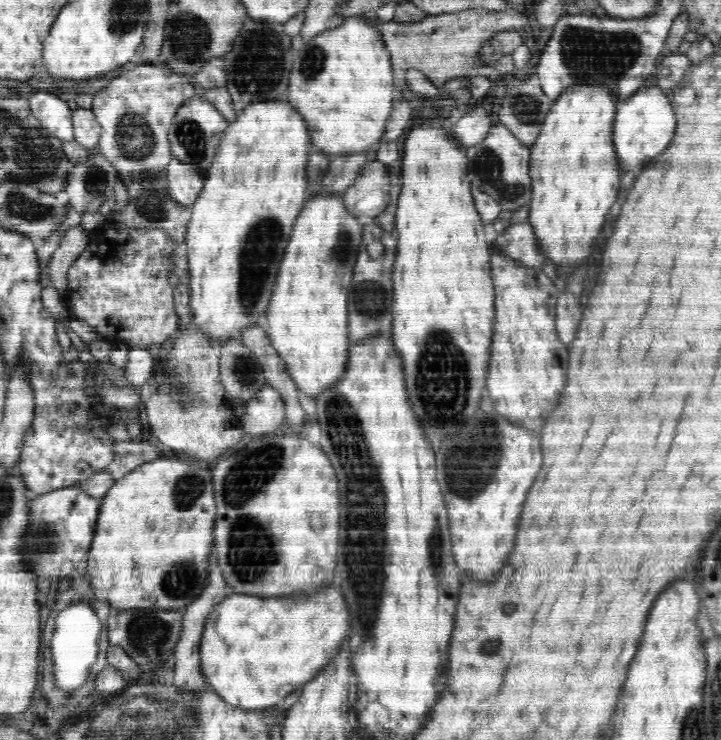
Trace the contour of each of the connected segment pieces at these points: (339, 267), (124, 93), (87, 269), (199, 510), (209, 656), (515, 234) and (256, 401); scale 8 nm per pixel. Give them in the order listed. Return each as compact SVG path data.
M322 194L322 196L312 197L307 199L304 203L304 208L299 214L295 225L293 226L292 238L286 246L286 254L282 258L282 270L278 270L278 286L274 286L274 298L270 298L270 306L268 306L268 312L266 312L266 320L268 320L268 332L267 336L272 340L271 345L274 347L274 350L278 352L278 356L282 358L282 362L286 365L287 372L290 372L290 376L294 378L296 386L310 394L313 398L317 398L318 394L322 390L326 390L328 386L332 386L336 380L342 378L344 370L346 370L346 360L348 360L348 306L346 306L346 288L350 286L352 282L352 274L354 274L354 262L358 258L358 253L363 252L362 243L363 236L366 234L364 227L366 225L366 220L361 219L357 216L351 215L344 205L344 199L342 199L342 194L331 196L331 194Z
M142 63L138 68L126 72L106 88L93 94L91 111L101 126L96 151L120 172L122 183L130 184L132 178L164 170L172 160L169 130L184 100L196 97L196 88L188 76L172 74L162 63Z
M106 219L90 231L89 245L67 271L68 292L64 301L68 317L86 322L96 334L117 346L126 344L127 348L148 349L152 344L166 345L182 330L175 309L173 279L170 276L173 274L172 254L176 248L172 237L166 231L158 229L158 226L146 228L125 223L123 219Z
M158 458L152 462L143 464L138 468L119 478L103 497L103 502L99 508L99 516L96 520L96 536L92 540L90 548L90 560L88 560L88 576L92 580L92 588L98 600L110 603L112 612L124 612L130 609L150 609L158 607L164 610L183 611L190 606L200 592L204 592L204 570L208 567L208 558L212 554L214 540L212 540L216 508L213 490L213 473L210 473L202 463L190 462L190 460L172 460L172 458Z
M330 584L330 588L324 588L324 590L310 594L310 596L294 596L293 598L254 598L254 596L246 596L246 594L229 594L224 599L224 602L220 602L212 610L212 614L210 614L210 618L206 622L206 628L203 628L204 634L199 639L199 668L202 669L202 674L206 677L207 685L214 689L214 692L218 693L218 696L222 697L222 700L228 704L246 711L268 710L274 706L281 705L283 700L292 694L294 690L302 688L306 682L310 682L330 662L335 652L339 650L340 643L347 640L350 630L351 622L349 612L347 612L346 601L343 600L342 593L339 592L334 584Z
M515 223L510 225L493 242L495 252L506 256L515 264L540 270L543 264L543 256L537 248L534 232L530 223Z
M266 384L248 402L248 410L244 420L241 420L242 429L248 434L270 434L278 426L285 424L285 412L282 397L274 388Z

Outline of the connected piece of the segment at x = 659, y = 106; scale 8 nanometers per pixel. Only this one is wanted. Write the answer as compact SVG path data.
M659 87L638 90L626 102L618 104L616 122L614 122L614 146L620 160L619 167L626 170L636 170L646 162L646 158L654 158L670 146L670 138L674 138L676 118L670 106L670 100Z

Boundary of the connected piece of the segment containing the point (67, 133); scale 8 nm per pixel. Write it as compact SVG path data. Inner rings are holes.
M32 92L29 105L32 114L48 132L61 141L74 140L73 110L68 107L66 98L46 92Z

